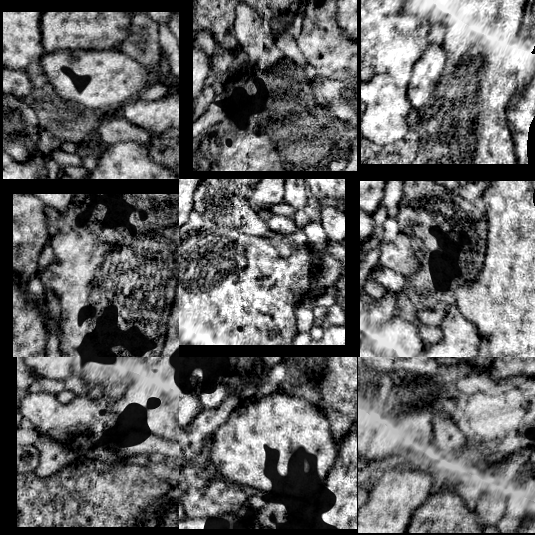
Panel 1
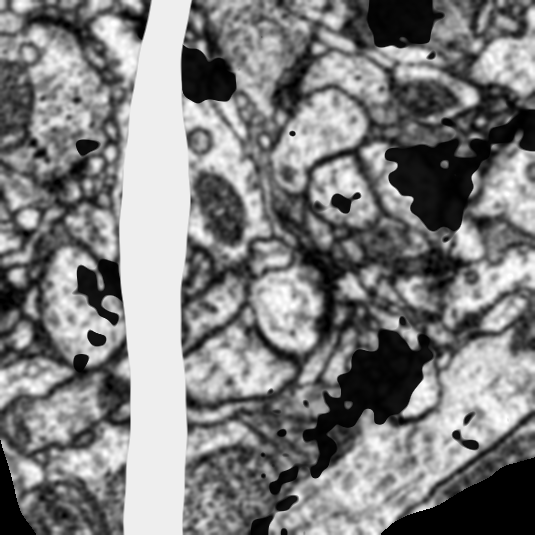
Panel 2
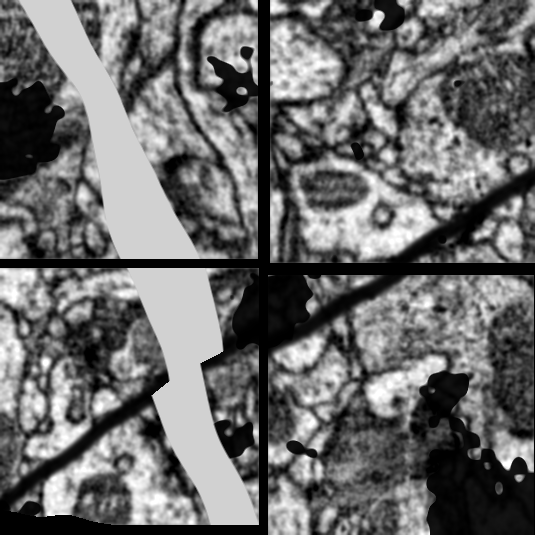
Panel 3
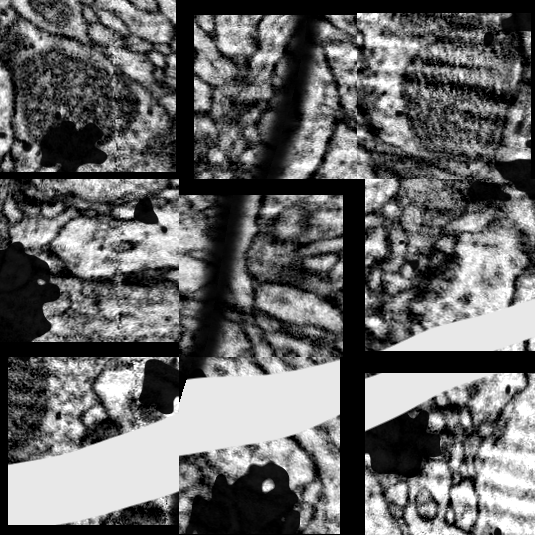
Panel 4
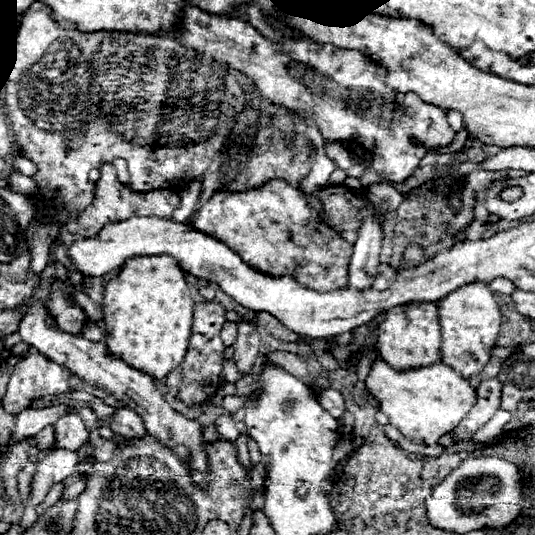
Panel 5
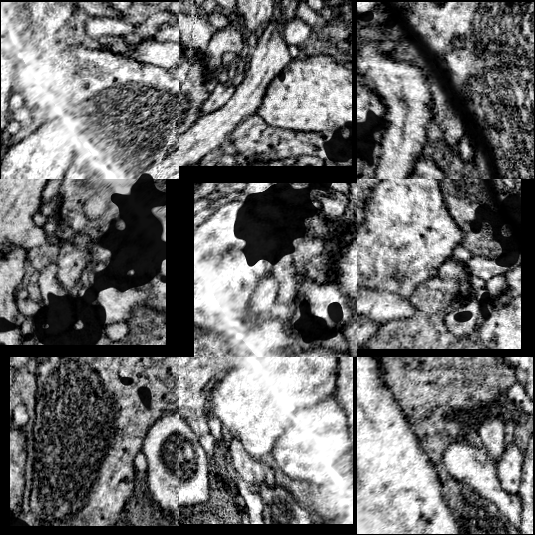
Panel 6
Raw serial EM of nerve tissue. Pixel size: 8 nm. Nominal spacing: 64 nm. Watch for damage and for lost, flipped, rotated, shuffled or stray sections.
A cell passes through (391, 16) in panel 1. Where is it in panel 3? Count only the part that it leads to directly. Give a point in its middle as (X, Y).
(66, 440)

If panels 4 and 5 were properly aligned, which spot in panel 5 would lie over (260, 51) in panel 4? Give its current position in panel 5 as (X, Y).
(73, 356)

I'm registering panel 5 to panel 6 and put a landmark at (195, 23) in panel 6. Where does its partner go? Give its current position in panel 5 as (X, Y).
(46, 462)

